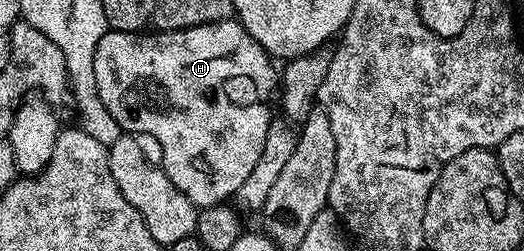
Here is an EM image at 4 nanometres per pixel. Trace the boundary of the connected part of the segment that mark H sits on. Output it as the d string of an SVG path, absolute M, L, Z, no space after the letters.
M230 19L227 21L212 21L209 25L196 25L190 29L175 29L172 31L146 31L143 33L119 33L107 31L103 39L95 47L95 59L93 60L93 70L95 71L95 87L103 107L111 111L115 123L126 133L145 133L149 137L154 137L159 150L159 160L165 169L165 174L191 199L191 203L198 207L219 205L228 202L243 186L244 180L251 171L255 170L255 163L259 160L259 155L263 152L263 145L267 140L267 133L270 122L274 120L275 114L269 110L269 96L274 96L279 85L279 73L275 68L274 58L269 56L264 49L241 25L240 21Z

